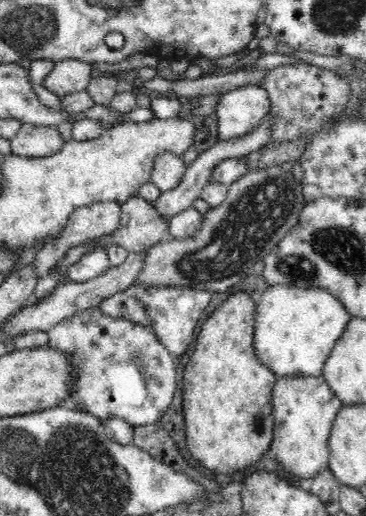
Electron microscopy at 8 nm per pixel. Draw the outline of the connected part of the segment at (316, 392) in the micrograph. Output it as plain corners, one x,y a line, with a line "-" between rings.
323,376
278,377
273,388
272,406
275,423
270,452
284,470
294,478
308,480
329,468
329,438
343,405

